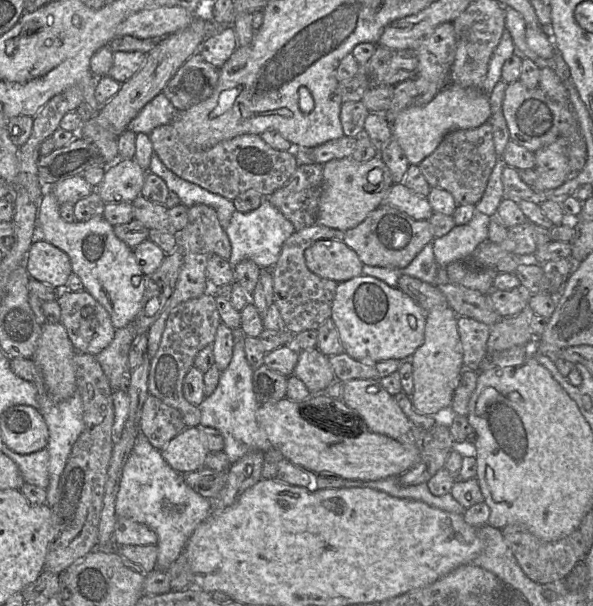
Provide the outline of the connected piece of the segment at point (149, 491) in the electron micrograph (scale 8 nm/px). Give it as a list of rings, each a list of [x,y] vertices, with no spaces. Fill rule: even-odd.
[[[140,431],[122,472],[115,514],[147,525],[158,536],[156,570],[166,571],[177,560],[195,528],[212,512],[212,500],[189,487]]]

